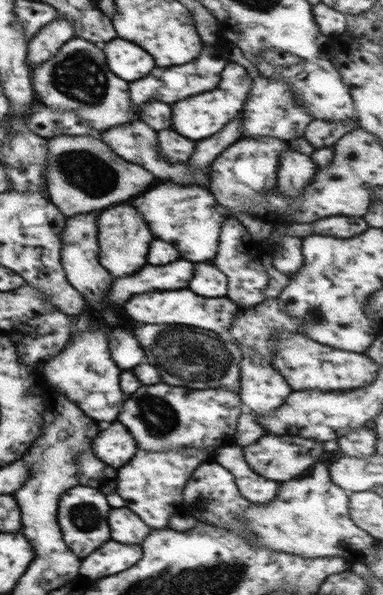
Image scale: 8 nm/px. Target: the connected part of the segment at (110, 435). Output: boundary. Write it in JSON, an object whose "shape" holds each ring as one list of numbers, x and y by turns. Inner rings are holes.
{"shape":[[118,420,103,426,96,436,92,440,93,452,101,462,113,466,116,471,139,449,134,436]]}

